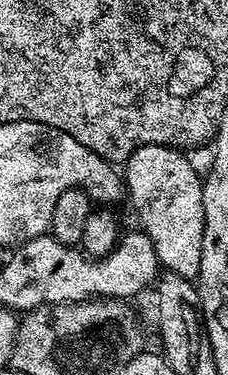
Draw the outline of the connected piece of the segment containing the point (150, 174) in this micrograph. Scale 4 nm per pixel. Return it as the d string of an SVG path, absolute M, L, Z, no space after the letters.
M140 146L129 156L122 170L126 198L140 217L139 229L154 244L156 261L167 273L193 280L200 277L204 209L201 175L196 175L192 162L172 146Z

